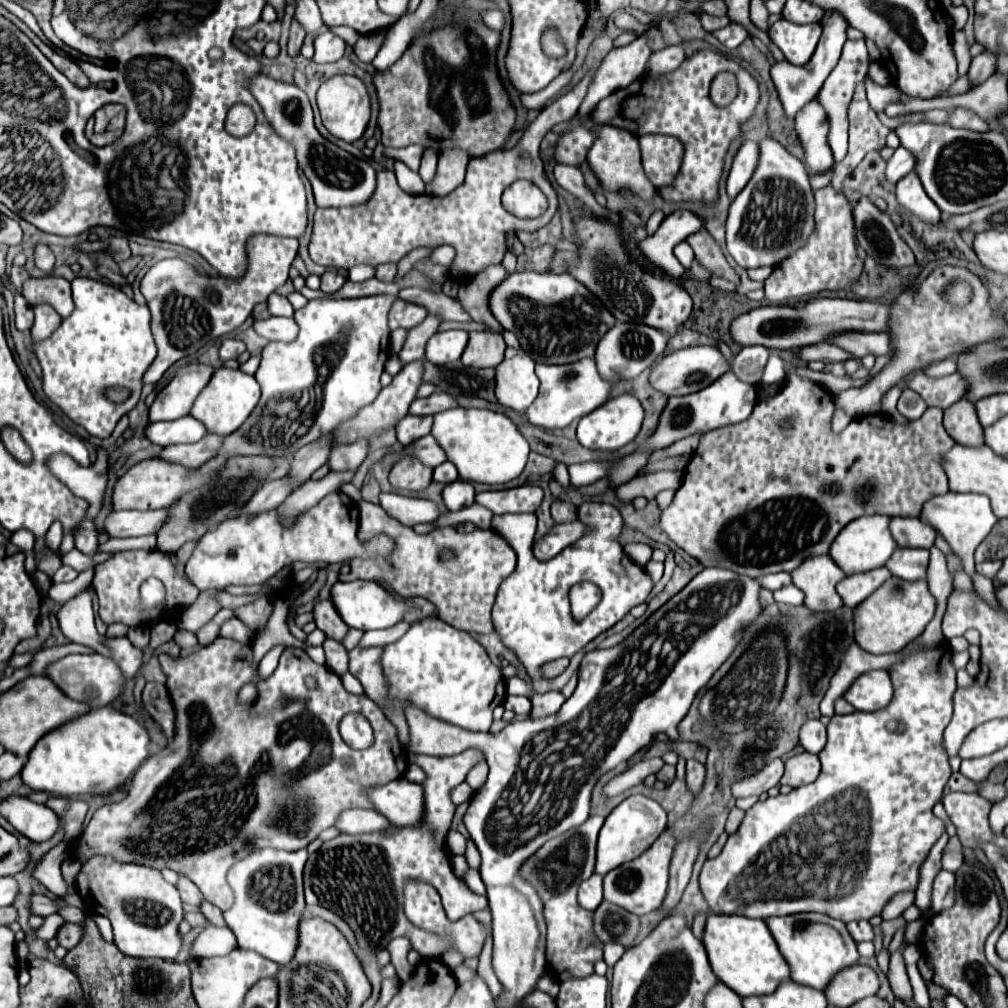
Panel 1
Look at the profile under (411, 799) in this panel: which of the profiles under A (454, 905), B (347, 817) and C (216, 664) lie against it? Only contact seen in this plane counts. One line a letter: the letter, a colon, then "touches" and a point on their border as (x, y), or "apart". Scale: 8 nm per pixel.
A: touches (422, 815)
B: touches (384, 816)
C: touches (377, 786)

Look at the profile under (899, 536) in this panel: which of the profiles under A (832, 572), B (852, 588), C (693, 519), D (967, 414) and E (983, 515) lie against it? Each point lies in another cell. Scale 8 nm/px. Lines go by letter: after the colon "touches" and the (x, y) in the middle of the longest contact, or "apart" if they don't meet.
A: apart
B: apart
C: touches (904, 516)
D: apart
E: touches (928, 523)

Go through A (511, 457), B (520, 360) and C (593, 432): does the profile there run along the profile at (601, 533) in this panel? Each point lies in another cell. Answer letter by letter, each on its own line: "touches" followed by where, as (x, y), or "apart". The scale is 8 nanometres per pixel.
A: apart
B: apart
C: apart

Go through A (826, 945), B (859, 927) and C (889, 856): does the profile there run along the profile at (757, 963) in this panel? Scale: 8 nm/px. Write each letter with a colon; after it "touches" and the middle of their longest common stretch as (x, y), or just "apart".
A: touches (778, 947)
B: apart
C: touches (736, 914)

